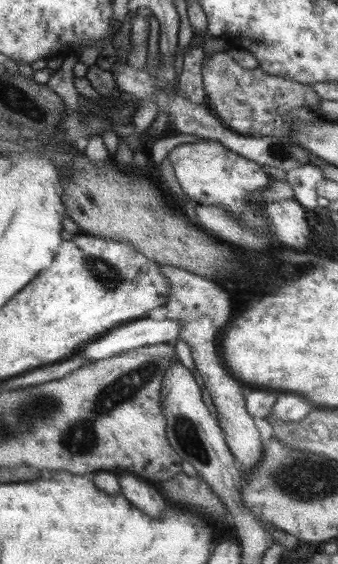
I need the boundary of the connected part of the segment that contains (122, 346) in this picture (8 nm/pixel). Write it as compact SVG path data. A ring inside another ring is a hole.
M149 317L128 322L88 343L80 353L87 361L114 357L131 349L156 344L175 344L181 327L178 321L166 318L152 320Z

